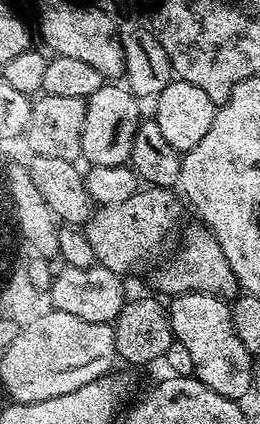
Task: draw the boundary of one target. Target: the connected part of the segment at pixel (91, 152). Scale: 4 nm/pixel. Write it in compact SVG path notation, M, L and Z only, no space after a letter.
M100 84L97 92L93 92L85 100L85 128L81 132L82 157L88 158L91 166L121 166L131 161L135 133L138 131L141 115L139 115L140 99L132 94L123 84Z

